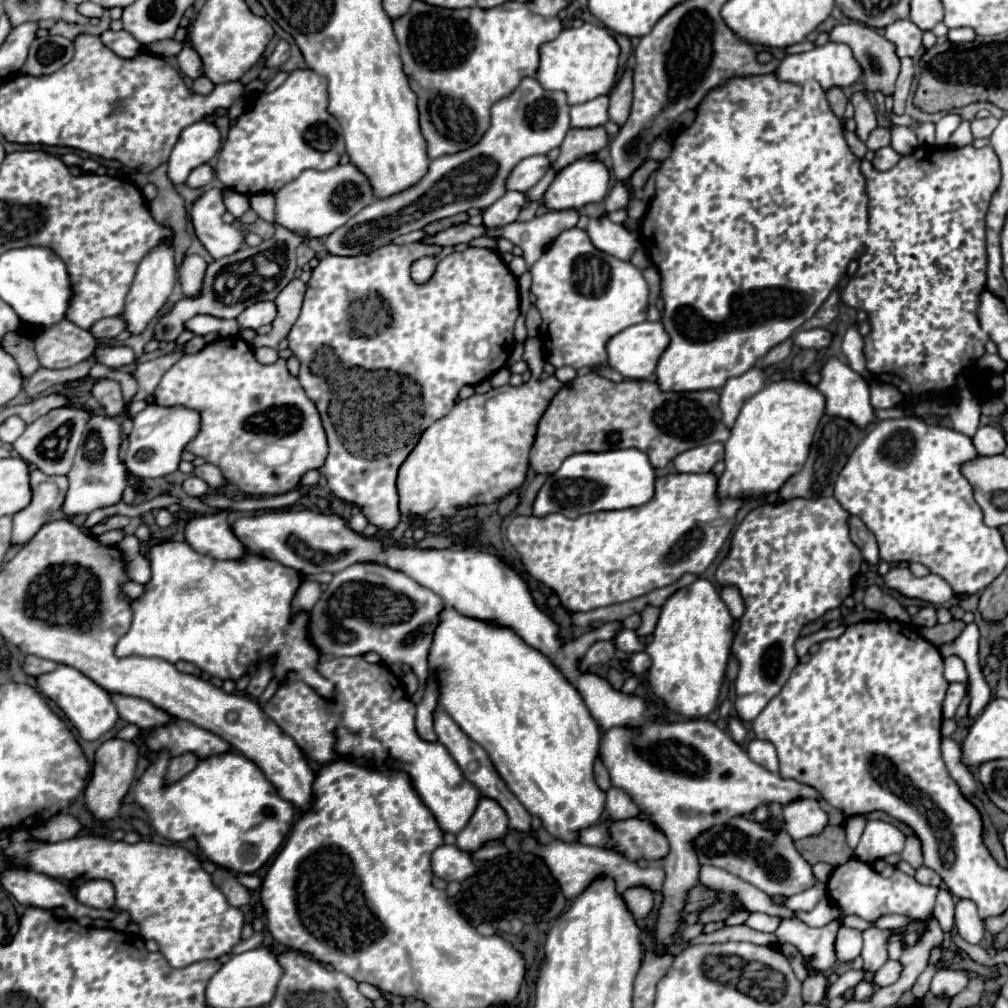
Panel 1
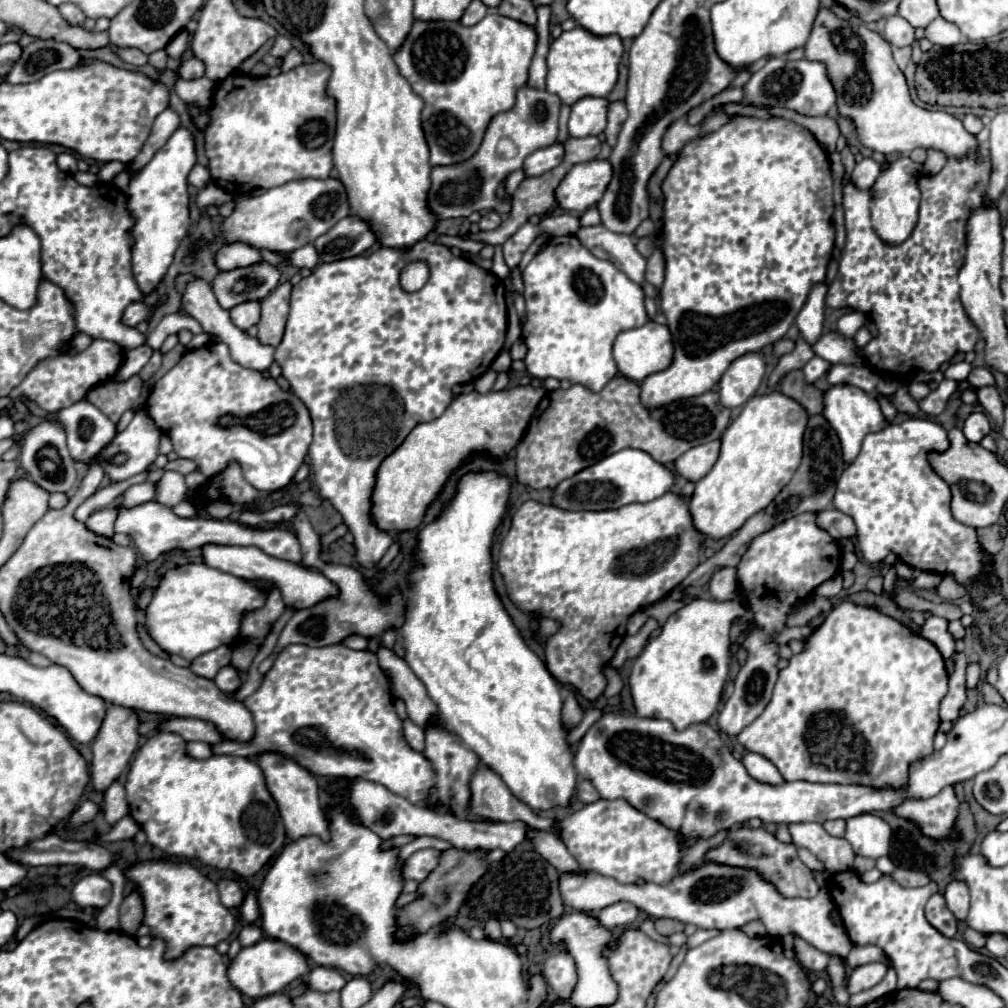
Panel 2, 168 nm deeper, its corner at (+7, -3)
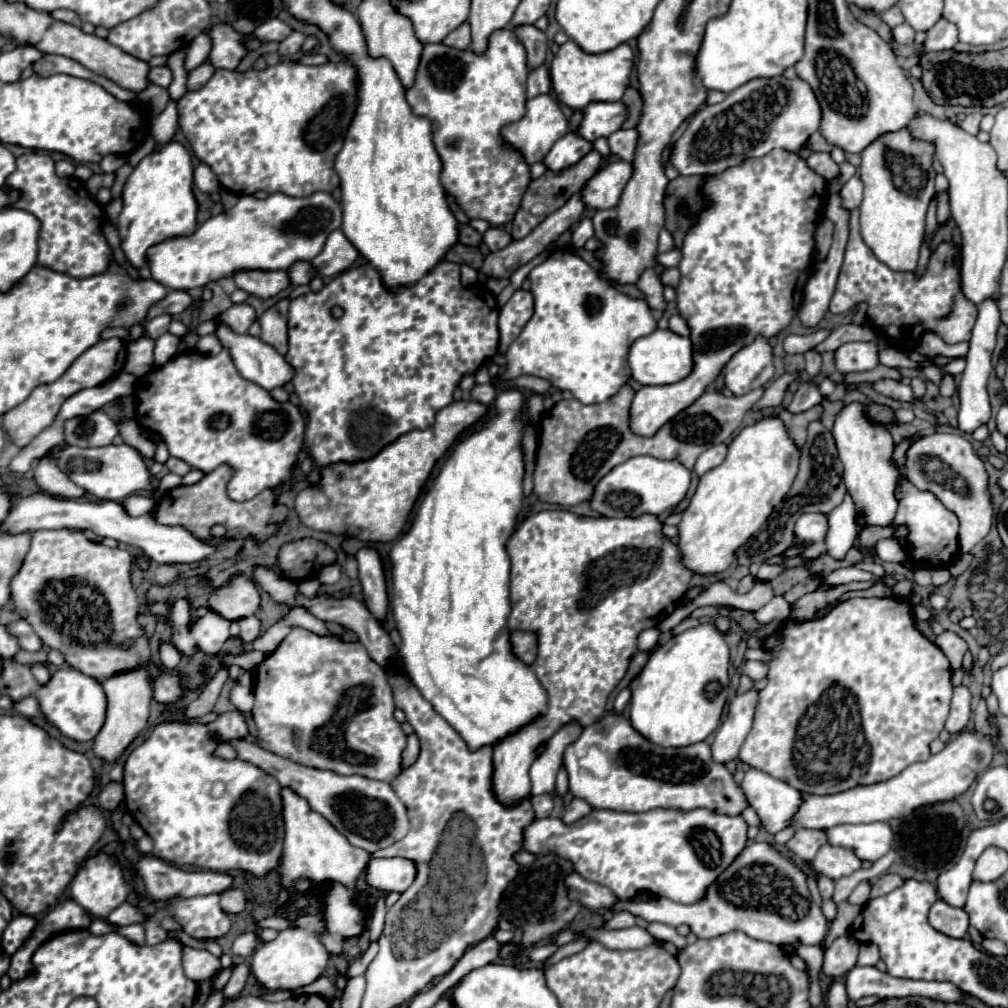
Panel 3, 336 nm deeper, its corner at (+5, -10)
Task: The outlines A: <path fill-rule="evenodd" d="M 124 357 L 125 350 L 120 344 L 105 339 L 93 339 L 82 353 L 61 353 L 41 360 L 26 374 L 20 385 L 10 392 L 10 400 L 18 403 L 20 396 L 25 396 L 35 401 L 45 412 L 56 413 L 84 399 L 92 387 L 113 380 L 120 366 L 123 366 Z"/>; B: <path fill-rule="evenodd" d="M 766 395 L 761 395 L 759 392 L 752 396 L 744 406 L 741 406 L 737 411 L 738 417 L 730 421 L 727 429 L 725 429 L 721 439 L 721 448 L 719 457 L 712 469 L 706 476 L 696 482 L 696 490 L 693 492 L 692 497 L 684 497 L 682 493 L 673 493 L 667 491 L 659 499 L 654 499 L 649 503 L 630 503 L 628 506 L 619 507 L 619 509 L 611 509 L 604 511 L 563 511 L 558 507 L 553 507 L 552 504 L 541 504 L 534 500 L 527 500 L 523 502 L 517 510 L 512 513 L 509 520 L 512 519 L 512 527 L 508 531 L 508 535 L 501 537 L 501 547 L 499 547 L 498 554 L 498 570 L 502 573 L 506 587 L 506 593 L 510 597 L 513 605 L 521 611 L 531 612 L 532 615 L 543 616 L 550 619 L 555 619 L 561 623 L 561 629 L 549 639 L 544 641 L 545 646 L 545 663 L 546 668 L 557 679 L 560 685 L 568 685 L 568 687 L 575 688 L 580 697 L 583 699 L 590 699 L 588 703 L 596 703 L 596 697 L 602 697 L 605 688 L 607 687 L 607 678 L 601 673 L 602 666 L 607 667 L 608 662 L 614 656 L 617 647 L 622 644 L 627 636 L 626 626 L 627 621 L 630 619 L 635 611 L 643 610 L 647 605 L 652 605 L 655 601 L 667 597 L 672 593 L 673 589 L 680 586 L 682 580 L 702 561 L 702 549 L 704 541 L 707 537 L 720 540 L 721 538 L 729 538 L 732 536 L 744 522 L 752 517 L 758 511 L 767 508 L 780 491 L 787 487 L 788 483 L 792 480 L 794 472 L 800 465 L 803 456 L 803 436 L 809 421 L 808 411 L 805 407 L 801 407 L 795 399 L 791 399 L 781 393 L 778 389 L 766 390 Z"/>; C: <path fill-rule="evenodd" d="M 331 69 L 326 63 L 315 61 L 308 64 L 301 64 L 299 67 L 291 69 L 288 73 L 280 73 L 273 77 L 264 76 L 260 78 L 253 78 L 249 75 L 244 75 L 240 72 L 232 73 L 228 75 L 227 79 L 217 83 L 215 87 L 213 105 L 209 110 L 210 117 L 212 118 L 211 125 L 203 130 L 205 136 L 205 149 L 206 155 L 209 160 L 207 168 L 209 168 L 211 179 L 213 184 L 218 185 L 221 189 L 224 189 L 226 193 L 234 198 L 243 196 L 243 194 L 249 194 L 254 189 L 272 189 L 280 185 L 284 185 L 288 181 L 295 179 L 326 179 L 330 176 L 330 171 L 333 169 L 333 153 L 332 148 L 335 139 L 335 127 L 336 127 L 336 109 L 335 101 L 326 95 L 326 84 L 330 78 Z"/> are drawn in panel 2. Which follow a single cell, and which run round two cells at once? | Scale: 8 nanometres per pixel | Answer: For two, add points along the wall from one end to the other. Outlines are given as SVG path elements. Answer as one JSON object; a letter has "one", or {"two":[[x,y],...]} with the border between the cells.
{"A":"one","B":{"two":[[691,498],[689,500],[689,512],[692,522],[707,536]]},"C":"one"}

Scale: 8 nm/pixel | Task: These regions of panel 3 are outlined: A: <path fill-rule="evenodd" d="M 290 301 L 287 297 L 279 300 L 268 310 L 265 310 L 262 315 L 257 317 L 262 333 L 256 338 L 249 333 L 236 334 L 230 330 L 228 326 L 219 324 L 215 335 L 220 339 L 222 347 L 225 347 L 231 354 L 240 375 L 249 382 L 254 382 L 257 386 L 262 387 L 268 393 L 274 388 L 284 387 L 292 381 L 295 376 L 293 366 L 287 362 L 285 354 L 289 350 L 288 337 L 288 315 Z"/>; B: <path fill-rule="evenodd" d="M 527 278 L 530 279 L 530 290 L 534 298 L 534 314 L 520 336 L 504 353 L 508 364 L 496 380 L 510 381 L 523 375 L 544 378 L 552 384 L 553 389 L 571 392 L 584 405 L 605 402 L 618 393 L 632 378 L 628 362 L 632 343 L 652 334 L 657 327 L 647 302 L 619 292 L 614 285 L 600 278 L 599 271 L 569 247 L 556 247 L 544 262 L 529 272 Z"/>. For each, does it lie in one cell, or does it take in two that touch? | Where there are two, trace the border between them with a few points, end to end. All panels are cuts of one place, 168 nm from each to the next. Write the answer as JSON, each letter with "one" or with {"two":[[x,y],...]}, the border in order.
{"A":{"two":[[258,338],[269,343],[284,356]]},"B":"one"}

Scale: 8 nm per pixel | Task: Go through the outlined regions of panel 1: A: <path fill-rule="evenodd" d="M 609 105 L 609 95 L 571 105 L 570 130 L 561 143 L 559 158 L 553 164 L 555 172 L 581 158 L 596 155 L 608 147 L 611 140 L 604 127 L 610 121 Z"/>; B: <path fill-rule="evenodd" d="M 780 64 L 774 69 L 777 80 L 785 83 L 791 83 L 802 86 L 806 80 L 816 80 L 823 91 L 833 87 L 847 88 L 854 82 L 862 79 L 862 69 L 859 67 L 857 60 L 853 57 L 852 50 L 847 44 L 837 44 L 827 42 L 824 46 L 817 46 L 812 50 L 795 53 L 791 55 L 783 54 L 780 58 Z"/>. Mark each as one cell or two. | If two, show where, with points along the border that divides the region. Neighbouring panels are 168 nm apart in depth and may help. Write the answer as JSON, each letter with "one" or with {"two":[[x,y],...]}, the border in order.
{"A":{"two":[[604,126],[587,127],[570,127]]},"B":"one"}

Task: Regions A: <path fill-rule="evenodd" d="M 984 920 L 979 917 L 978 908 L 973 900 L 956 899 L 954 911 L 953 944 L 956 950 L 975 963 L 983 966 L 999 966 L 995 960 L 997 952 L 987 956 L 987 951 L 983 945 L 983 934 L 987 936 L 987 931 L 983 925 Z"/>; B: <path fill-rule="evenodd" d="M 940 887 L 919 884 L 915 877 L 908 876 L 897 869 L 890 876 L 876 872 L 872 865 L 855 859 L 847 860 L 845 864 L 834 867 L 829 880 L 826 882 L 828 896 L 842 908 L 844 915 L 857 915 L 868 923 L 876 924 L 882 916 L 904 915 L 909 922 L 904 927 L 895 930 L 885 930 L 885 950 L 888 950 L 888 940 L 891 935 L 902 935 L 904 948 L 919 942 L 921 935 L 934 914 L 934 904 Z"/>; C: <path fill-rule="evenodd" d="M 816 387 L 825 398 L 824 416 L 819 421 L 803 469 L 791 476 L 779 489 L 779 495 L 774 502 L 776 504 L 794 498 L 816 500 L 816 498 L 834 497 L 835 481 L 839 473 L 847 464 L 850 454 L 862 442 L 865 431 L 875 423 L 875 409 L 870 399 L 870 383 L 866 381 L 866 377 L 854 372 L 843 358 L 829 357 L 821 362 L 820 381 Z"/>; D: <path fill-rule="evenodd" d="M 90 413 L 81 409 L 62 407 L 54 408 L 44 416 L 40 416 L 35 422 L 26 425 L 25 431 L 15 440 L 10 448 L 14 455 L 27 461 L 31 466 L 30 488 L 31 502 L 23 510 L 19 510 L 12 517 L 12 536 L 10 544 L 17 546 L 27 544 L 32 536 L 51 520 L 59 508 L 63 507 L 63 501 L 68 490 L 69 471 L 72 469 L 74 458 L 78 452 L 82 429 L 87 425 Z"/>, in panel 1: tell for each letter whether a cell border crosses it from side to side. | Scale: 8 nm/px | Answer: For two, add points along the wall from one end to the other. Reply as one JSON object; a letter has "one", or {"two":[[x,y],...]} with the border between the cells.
{"A":{"two":[[955,932],[968,942],[982,944]]},"B":"one","C":{"two":[[825,413],[849,419],[864,432]]},"D":{"two":[[31,468],[37,468],[48,475],[63,475],[65,477]]}}

